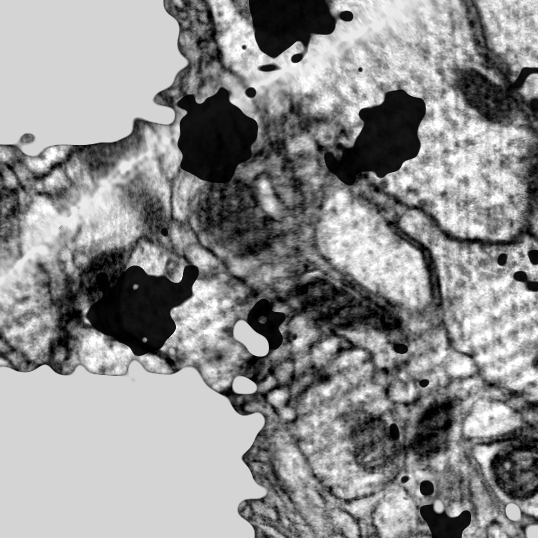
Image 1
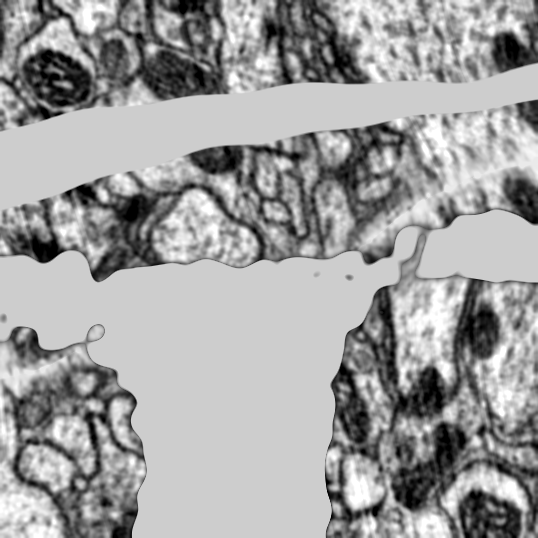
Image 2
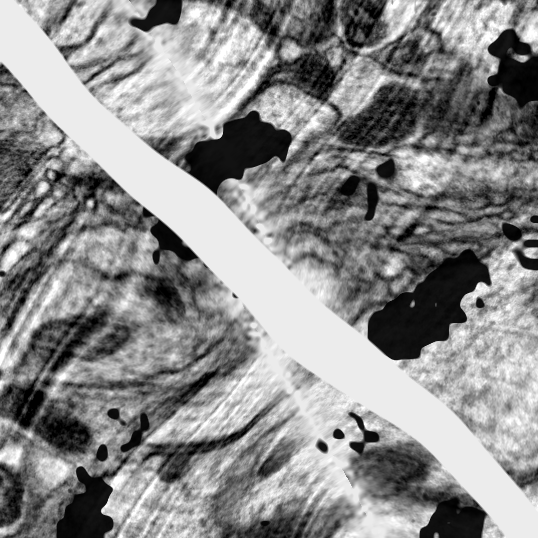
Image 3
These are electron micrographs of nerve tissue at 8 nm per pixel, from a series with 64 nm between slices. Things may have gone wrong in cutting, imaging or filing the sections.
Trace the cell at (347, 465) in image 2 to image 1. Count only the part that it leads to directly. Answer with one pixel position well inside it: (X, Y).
(396, 518)

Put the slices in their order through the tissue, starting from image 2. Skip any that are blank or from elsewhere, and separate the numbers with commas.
2, 3, 1

